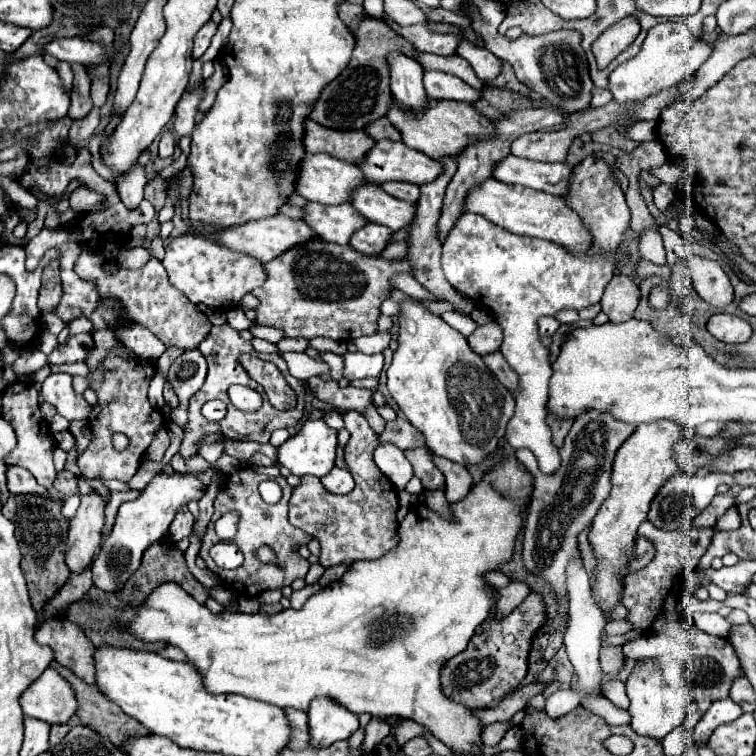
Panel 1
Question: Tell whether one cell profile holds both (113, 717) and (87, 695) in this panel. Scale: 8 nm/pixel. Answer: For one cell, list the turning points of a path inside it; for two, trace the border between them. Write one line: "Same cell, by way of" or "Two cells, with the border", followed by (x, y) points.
Same cell, by way of (111, 717), (103, 707)

